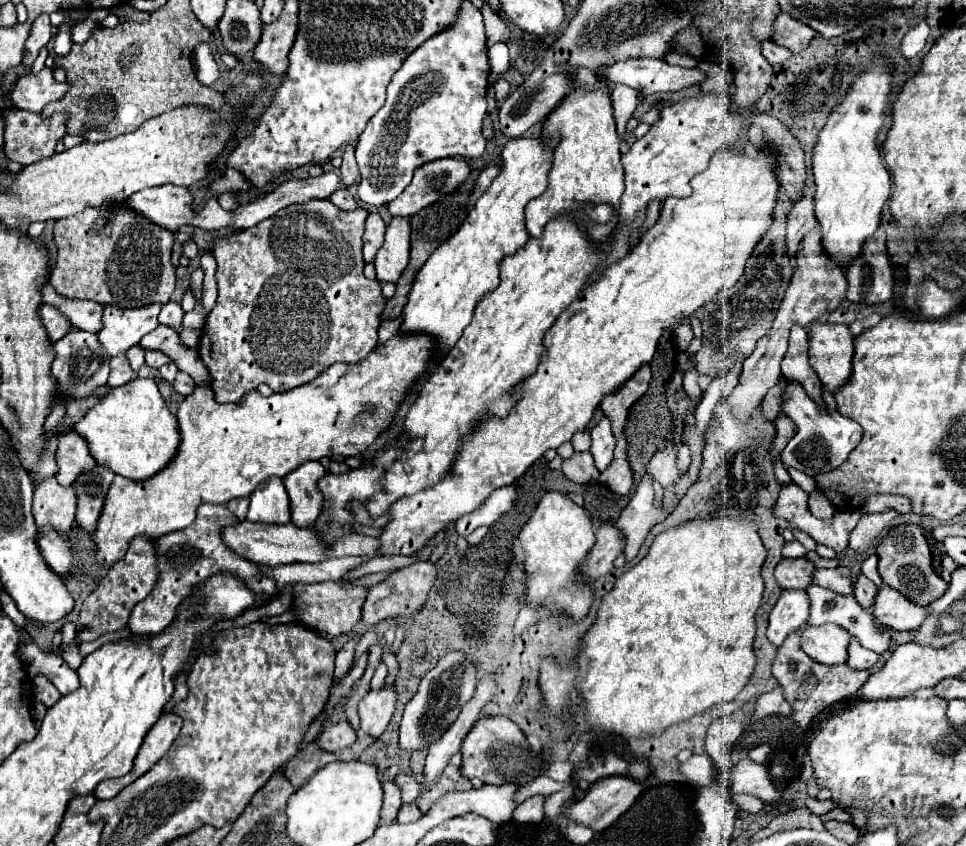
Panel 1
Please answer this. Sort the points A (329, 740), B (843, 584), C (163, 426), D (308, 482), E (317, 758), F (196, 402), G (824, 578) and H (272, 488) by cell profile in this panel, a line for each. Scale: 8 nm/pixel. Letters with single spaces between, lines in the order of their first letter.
A
B G
C
D
E
F
H

